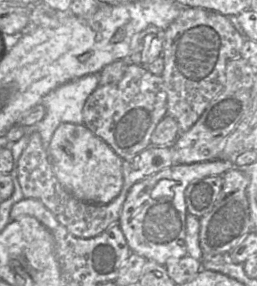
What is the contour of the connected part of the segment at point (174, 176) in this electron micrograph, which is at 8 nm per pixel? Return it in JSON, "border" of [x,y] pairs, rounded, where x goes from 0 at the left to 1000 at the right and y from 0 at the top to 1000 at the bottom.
{"border":[[[825,559],[747,573],[681,573],[529,636],[482,703],[459,787],[510,881],[642,927],[661,902],[728,888],[720,664],[735,643],[809,615],[864,615],[914,587],[907,559]]]}

